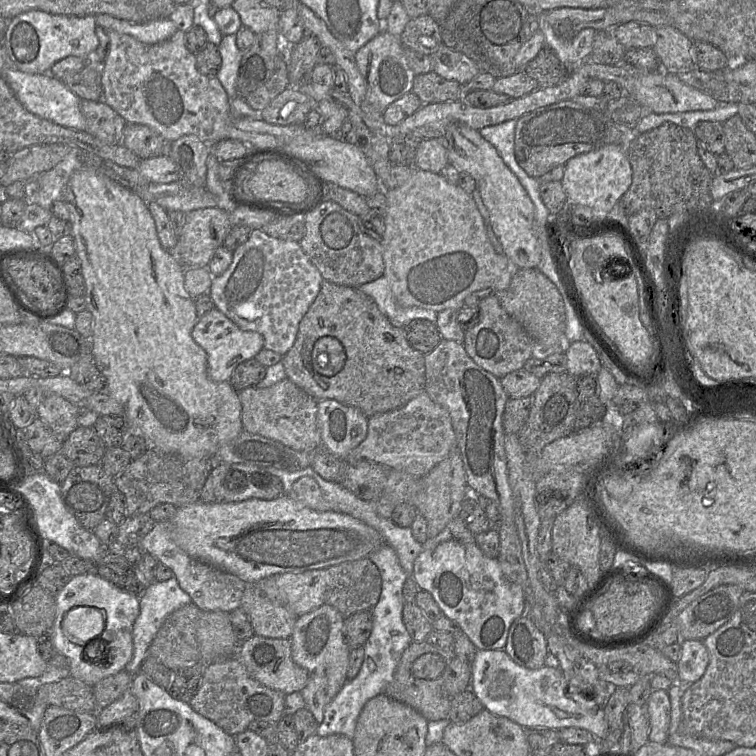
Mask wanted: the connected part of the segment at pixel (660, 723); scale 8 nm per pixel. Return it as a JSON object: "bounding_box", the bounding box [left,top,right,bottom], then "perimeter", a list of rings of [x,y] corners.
{"bounding_box":[646,690,671,744],"perimeter":[[[652,690],[646,704],[650,719],[648,741],[658,744],[667,743],[671,715],[668,691]]]}

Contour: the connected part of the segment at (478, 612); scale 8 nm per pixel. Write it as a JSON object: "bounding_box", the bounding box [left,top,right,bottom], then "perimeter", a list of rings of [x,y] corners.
{"bounding_box":[412,541,526,650],"perimeter":[[[445,541],[433,549],[423,549],[414,561],[412,577],[420,590],[431,594],[441,612],[458,623],[477,649],[503,650],[510,625],[526,612],[526,596],[522,586],[508,582],[497,558],[487,557],[476,542]]]}

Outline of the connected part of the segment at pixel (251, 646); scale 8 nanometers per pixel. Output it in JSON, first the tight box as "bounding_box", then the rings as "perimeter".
{"bounding_box":[238,635,308,695],"perimeter":[[[253,635],[240,643],[238,657],[255,680],[284,695],[301,692],[308,683],[307,671],[298,666],[292,659],[290,638],[277,639]]]}

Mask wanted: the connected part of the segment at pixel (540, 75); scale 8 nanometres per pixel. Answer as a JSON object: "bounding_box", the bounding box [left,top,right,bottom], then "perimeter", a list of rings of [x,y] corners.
{"bounding_box":[524,46,571,88],"perimeter":[[[545,46],[527,63],[524,71],[537,82],[538,88],[549,88],[565,81],[571,68],[567,67],[550,48]]]}

